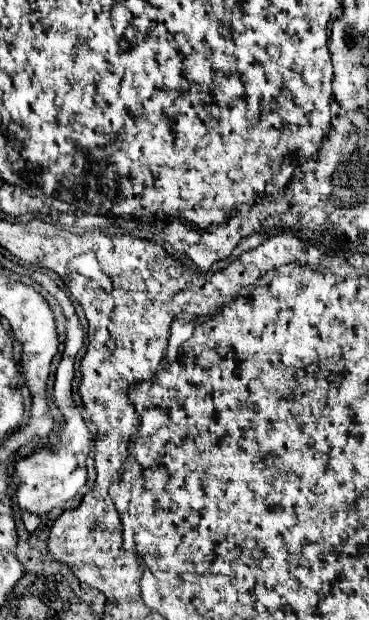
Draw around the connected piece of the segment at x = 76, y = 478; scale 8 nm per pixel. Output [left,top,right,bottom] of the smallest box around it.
[16,346,92,514]

